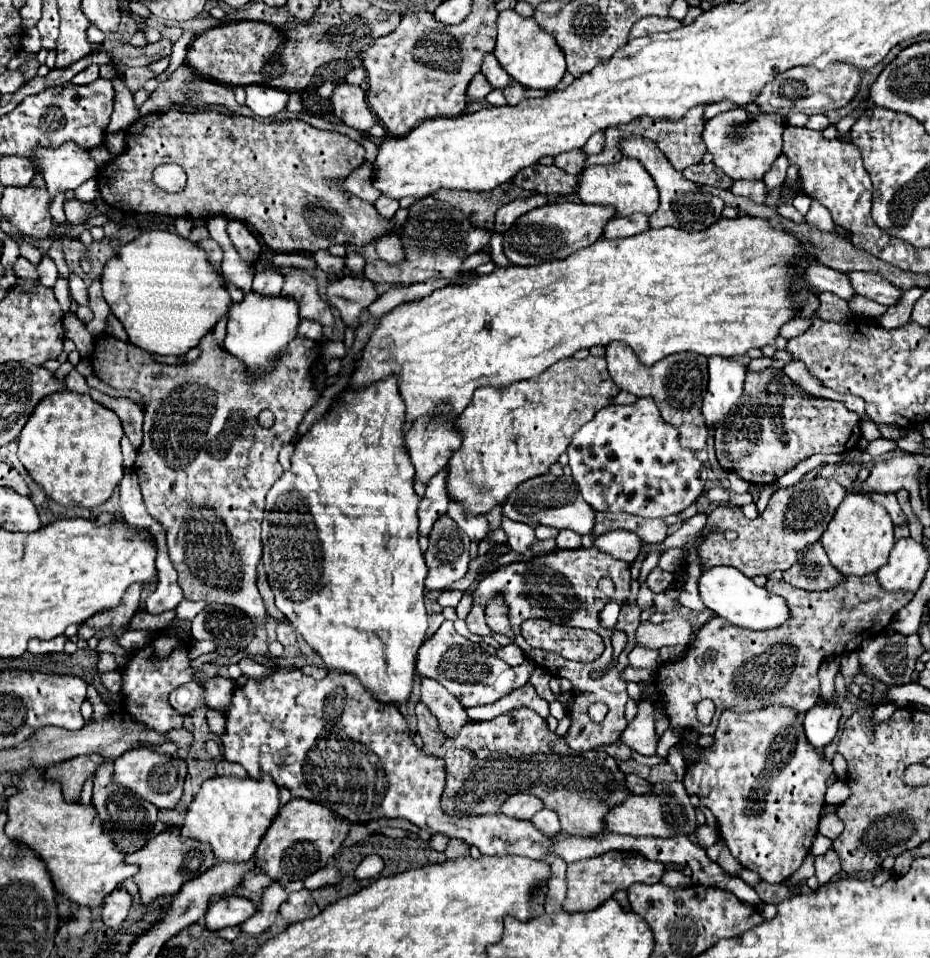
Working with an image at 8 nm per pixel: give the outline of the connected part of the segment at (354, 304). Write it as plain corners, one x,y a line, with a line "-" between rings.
345,275
327,285
327,301
339,311
345,325
357,325
361,309
369,307
375,299
375,285
361,275

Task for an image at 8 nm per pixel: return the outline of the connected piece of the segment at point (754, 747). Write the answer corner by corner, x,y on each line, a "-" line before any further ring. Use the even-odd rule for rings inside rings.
769,705
765,709
759,709
759,711
751,711
751,713
743,713
743,715
737,715
733,711
725,711
721,717
719,717
719,725
717,725
717,731
715,731
715,745
705,749
701,759
687,767
687,773
685,773
685,789
689,795
697,795
701,799
701,803
717,817
719,821
719,829
721,829
721,837
727,841
727,847
731,851
731,855
745,867
745,869
751,869
755,873
759,873
759,877
763,881
769,881
769,883
783,883
785,879
789,879
803,863
803,859
807,857
807,853
811,851
811,843
817,835
817,825
819,825
819,819
821,819
821,809
825,805
825,789
827,789
827,779
829,775
833,773
833,767
829,761
823,759
821,751
807,745
807,739
805,739
805,733
803,733
803,719
797,715
797,713
791,713
791,709
787,707
779,707
779,705

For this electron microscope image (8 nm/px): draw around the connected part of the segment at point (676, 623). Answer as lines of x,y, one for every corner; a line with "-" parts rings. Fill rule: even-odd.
671,617
659,625
645,621
637,629
637,645
647,649
661,649
665,645
687,645
691,639
691,623
683,617

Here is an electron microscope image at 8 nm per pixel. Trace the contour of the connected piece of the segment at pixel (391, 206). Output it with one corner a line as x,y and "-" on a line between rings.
379,197
375,201
375,209
377,209
377,213
381,215
383,221
389,221
395,215
395,211
399,209
399,201
389,199
389,197

